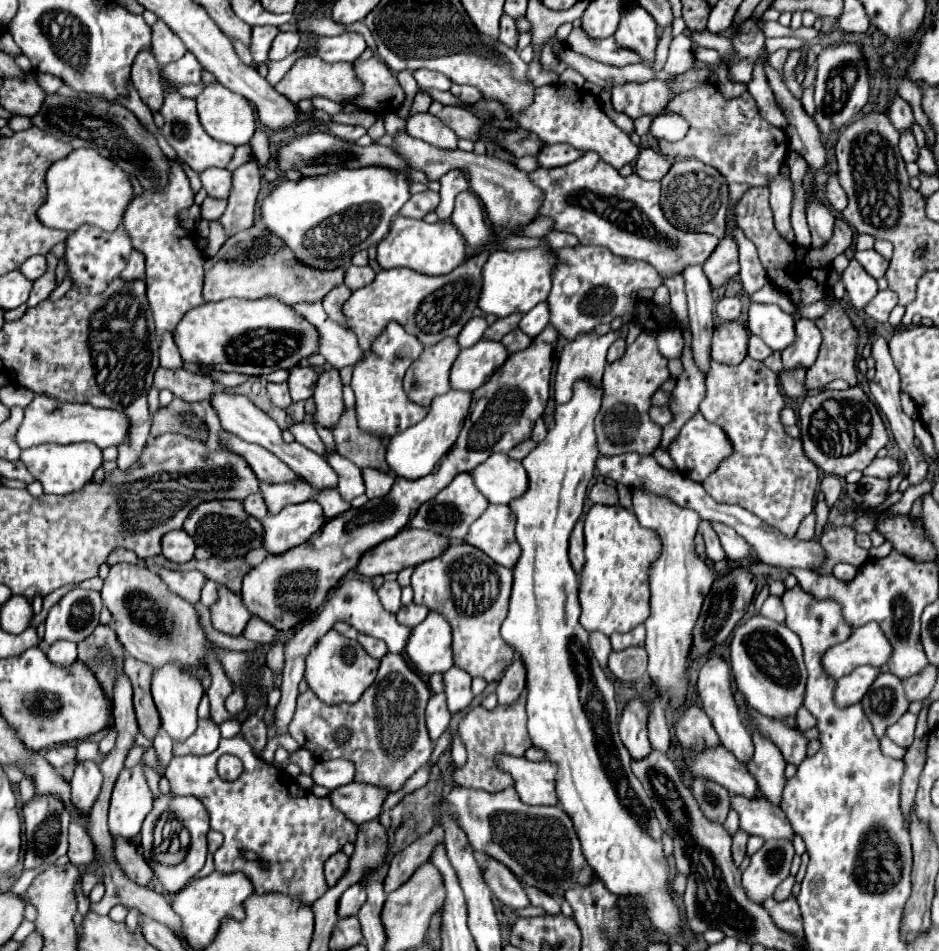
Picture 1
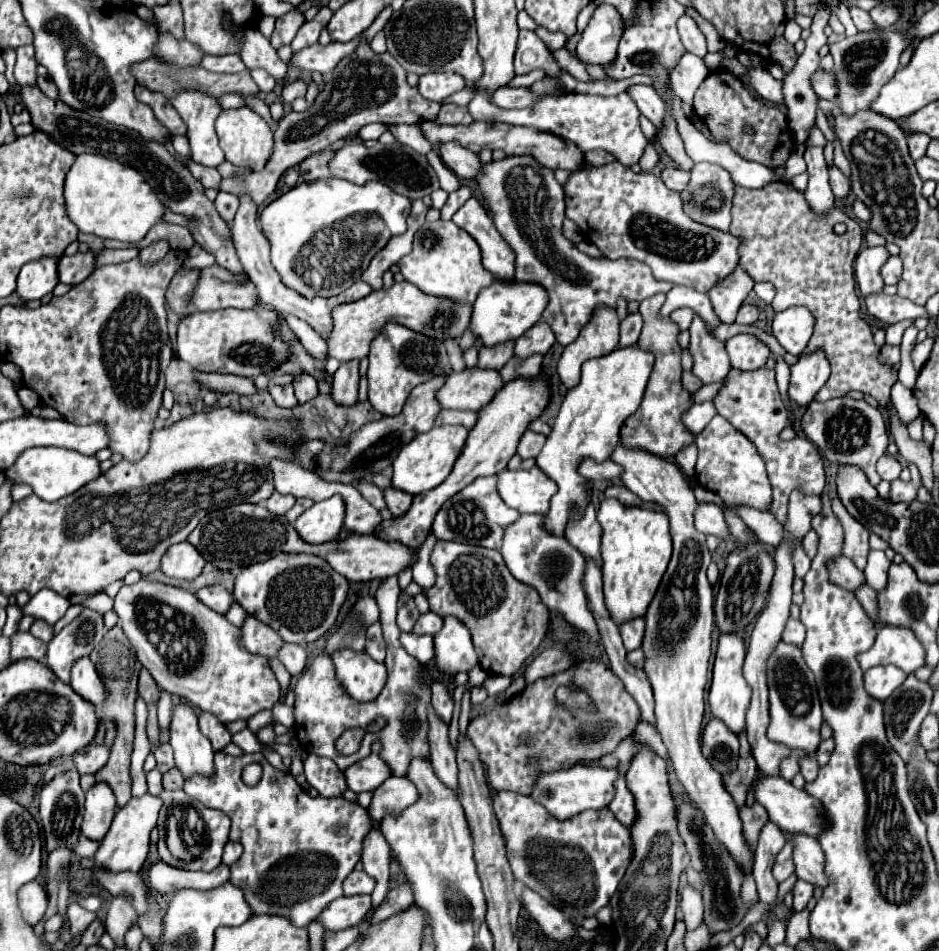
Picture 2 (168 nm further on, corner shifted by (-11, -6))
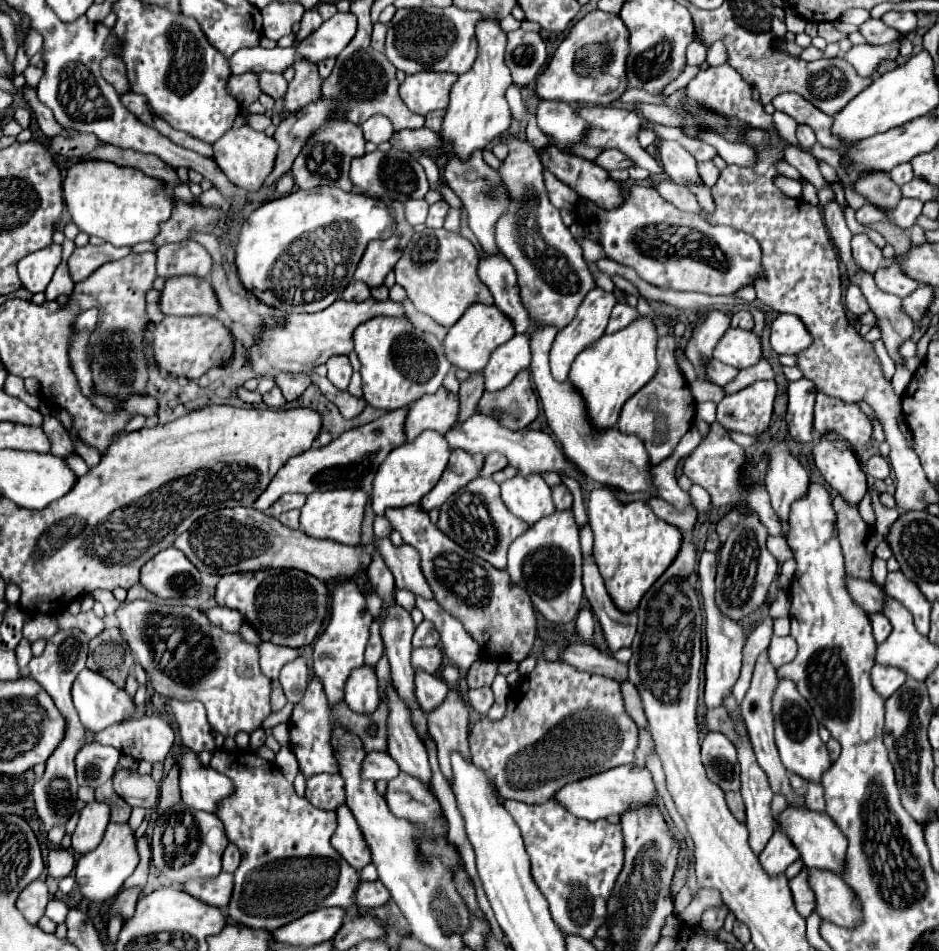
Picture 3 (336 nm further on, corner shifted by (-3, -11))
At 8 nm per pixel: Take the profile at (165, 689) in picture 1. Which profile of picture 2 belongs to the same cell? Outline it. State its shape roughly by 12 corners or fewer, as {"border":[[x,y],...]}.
{"border":[[191,704],[171,718],[175,766],[185,778],[213,774],[213,748]]}

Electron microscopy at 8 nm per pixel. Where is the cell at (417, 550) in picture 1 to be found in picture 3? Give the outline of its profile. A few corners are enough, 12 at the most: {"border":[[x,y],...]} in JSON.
{"border":[[219,509],[173,543],[203,573],[355,577],[371,555]]}

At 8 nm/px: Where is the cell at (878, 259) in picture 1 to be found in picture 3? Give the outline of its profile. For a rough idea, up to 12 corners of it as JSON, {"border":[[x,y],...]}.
{"border":[[899,267],[875,271],[881,291],[901,299],[911,295],[919,283],[907,279]]}

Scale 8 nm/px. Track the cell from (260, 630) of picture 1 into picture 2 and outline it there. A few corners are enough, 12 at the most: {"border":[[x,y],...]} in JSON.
{"border":[[283,644],[277,658],[291,676],[307,664],[305,646]]}

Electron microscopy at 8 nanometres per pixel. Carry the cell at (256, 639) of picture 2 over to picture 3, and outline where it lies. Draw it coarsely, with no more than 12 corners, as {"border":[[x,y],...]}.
{"border":[[261,643],[261,671],[279,679],[279,671],[299,657],[297,649]]}

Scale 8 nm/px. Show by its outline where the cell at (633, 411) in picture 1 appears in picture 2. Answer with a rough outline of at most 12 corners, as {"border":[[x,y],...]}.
{"border":[[665,294],[639,304],[639,348],[655,356],[641,406],[621,426],[625,448],[659,458],[695,436],[681,424],[679,328],[659,318]]}

